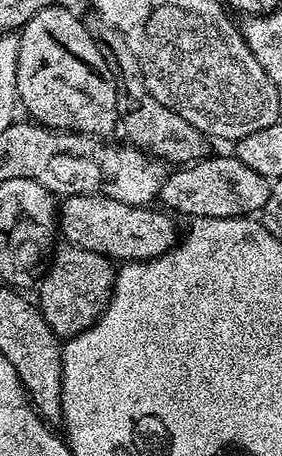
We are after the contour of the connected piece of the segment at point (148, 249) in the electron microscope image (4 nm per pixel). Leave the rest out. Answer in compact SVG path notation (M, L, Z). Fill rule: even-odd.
M67 196L59 204L59 232L70 248L91 250L114 262L148 262L166 256L179 244L179 231L173 225L174 217L168 211L156 212L156 207L115 202L106 196Z

